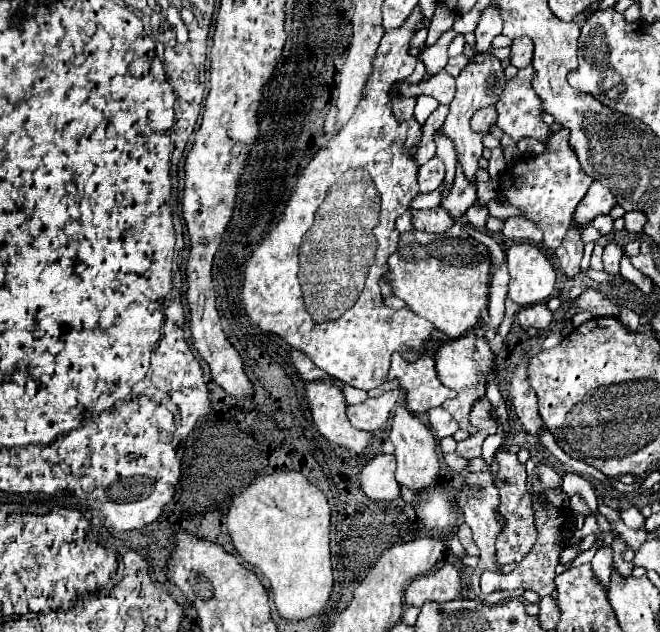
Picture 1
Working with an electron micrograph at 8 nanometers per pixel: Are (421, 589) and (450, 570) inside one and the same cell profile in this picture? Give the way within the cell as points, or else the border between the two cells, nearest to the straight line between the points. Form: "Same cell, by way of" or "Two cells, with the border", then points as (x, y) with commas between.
Same cell, by way of (435, 581)

